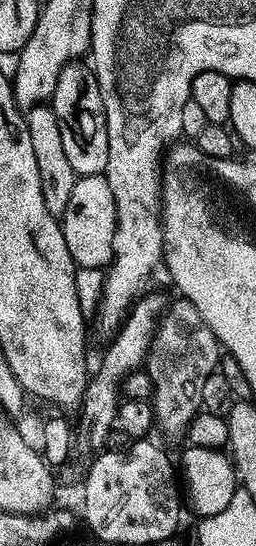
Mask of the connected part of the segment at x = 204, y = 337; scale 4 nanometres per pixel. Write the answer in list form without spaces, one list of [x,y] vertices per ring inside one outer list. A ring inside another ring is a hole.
[[[185,299],[171,300],[162,319],[158,323],[158,330],[154,332],[154,341],[150,345],[150,354],[146,356],[144,370],[151,377],[154,394],[152,398],[154,420],[157,428],[162,428],[166,433],[185,434],[193,419],[202,409],[201,396],[203,394],[204,383],[208,377],[219,368],[218,353],[220,346],[216,335],[204,323],[200,311],[191,301]]]

